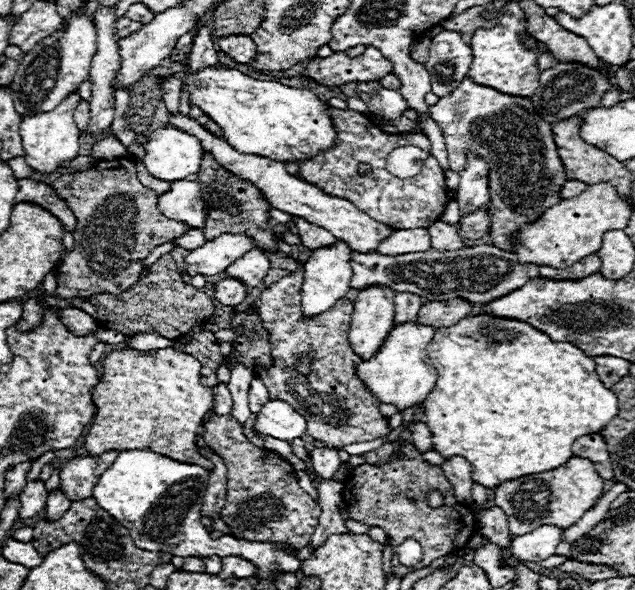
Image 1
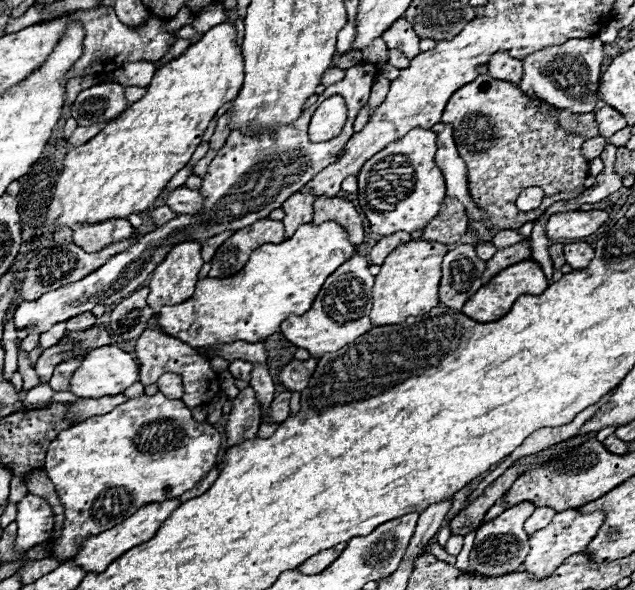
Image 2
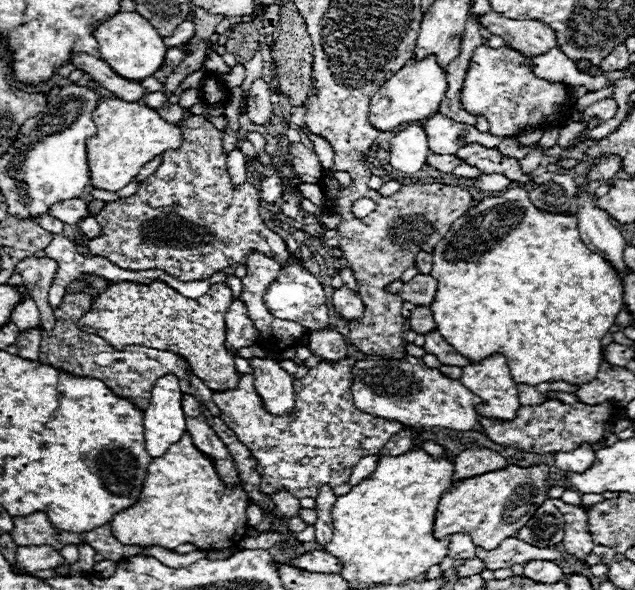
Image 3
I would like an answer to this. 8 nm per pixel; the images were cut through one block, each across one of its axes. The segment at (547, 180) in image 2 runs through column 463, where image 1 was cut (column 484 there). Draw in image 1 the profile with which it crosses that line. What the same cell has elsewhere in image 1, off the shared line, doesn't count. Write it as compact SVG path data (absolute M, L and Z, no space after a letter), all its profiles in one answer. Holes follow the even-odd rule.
M462 80L454 92L440 98L428 108L432 120L442 128L452 170L464 170L464 150L476 150L490 166L490 196L492 196L492 244L500 250L510 250L508 234L522 224L534 222L542 212L560 202L560 188L566 182L564 166L554 144L550 124L534 110L530 98L516 98L494 88Z

